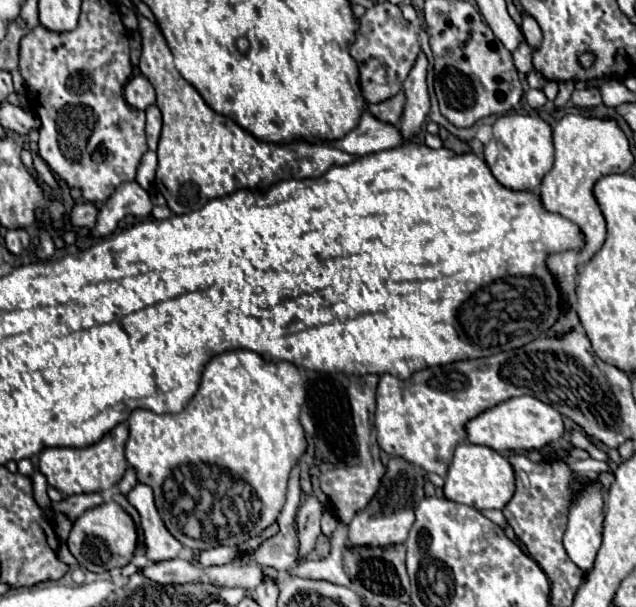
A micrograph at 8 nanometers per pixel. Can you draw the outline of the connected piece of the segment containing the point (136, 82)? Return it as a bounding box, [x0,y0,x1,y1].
[124,73,156,109]

